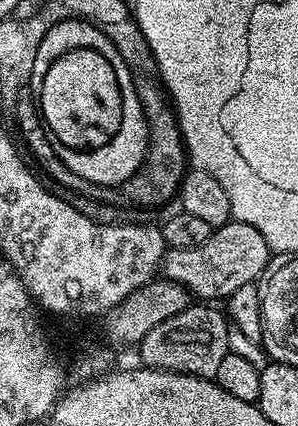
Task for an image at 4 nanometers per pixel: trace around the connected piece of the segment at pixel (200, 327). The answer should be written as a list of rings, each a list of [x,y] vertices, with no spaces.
[[[198,302],[184,309],[180,314],[172,314],[160,326],[152,326],[144,334],[142,343],[136,352],[147,368],[159,368],[162,372],[179,372],[185,376],[199,376],[202,380],[213,380],[216,370],[226,355],[231,351],[228,334],[231,325],[227,317],[214,306]]]

